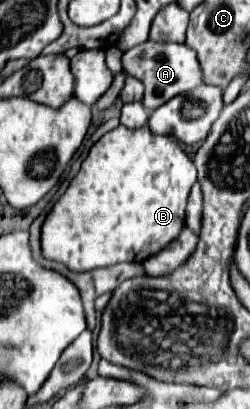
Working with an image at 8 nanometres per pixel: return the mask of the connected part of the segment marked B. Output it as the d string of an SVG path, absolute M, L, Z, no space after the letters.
M147 125L139 129L117 129L105 133L81 163L79 173L69 183L69 189L53 205L41 229L43 253L51 261L61 261L73 271L91 271L117 263L139 263L163 251L179 237L185 227L185 207L191 185L197 181L197 171L189 155L175 139L155 135Z

